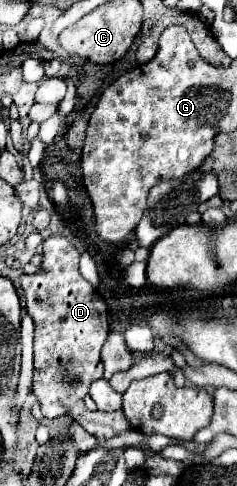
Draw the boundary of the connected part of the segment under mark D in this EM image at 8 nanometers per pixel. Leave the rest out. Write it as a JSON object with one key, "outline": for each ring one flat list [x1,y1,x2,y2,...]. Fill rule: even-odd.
{"outline":[[53,234,43,240,43,262,41,270,33,276,19,278,21,288,27,298,27,314,35,320,35,372,33,372,33,394,41,404,41,412,45,418,53,420,59,416,71,416,77,424,81,424,89,434,99,438,99,444,107,442,109,438,117,436,117,432,131,430,129,418,121,412,103,414,91,412,85,408,83,398,89,392,93,380,103,376,103,362,101,362,101,346,109,336,109,314,107,304,99,296,99,292,79,274,79,250,61,234]]}

